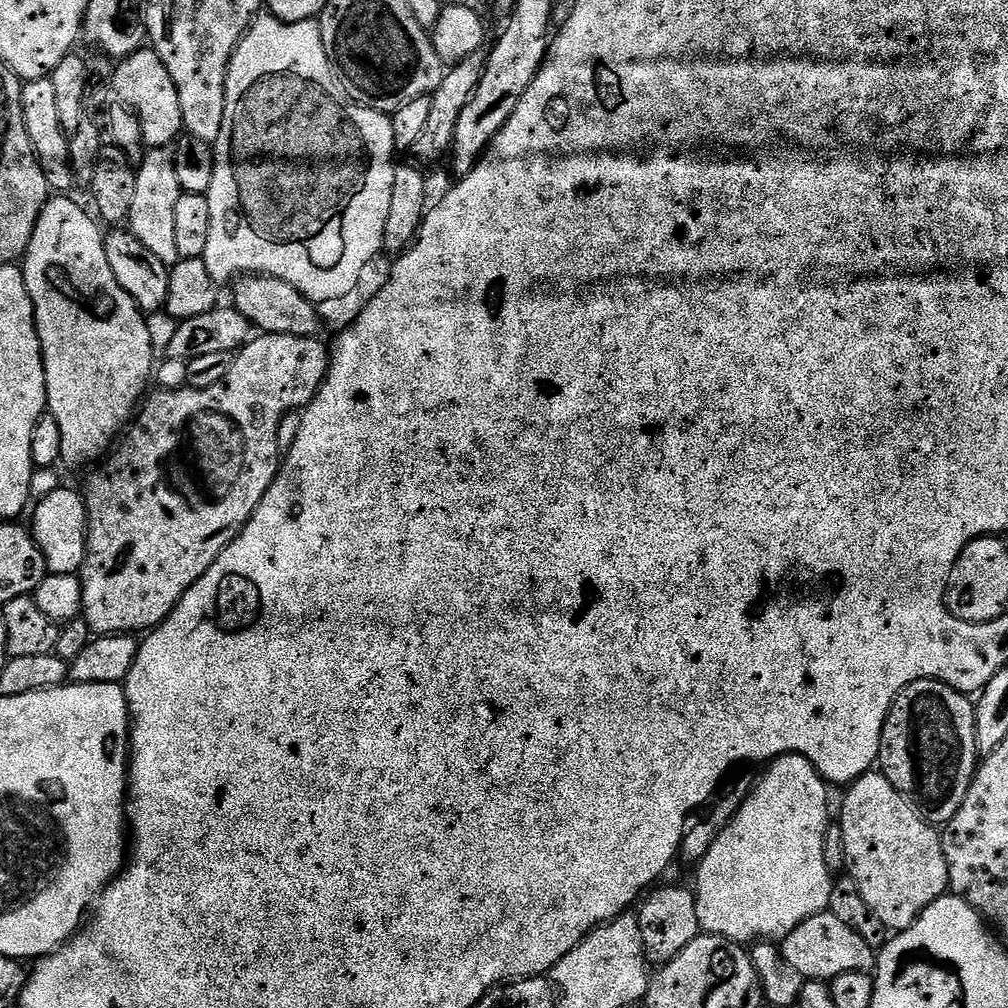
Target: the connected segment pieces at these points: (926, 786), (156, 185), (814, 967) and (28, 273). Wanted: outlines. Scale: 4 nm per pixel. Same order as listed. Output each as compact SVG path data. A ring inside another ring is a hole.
M919 680L914 682L909 688L903 688L900 691L899 698L892 703L892 708L888 712L888 717L882 730L880 739L880 759L878 761L879 771L887 780L892 783L894 790L898 790L904 795L904 798L911 802L912 807L933 826L943 826L948 824L958 814L962 802L972 785L972 777L976 774L978 767L978 753L976 751L976 709L973 701L965 693L956 692L950 686L946 686L941 680Z
M171 147L153 148L136 168L134 202L130 206L127 227L162 262L169 266L179 262L178 245L174 239L174 206L180 197L180 183L176 173L176 153Z
M830 911L819 912L810 918L800 928L795 928L779 945L780 952L786 962L804 977L805 981L818 980L830 982L838 978L838 974L851 972L871 973L876 967L877 953L850 926L846 926L839 918L834 918Z
M56 194L45 202L30 246L23 254L22 271L26 290L34 302L36 333L44 355L47 411L58 422L58 430L62 430L61 461L65 465L95 465L133 419L145 395L144 387L154 376L154 349L145 313L137 308L134 298L118 286L118 278L114 278L114 270L110 270L110 262L106 262L105 233L100 232L101 225L68 199L72 198Z

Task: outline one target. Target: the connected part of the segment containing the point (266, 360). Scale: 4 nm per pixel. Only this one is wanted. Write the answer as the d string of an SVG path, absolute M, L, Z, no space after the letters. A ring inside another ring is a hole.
M269 332L257 335L249 340L239 352L235 353L230 366L230 374L226 374L226 378L222 378L222 382L214 382L214 386L205 388L185 386L173 392L156 390L153 391L152 397L149 395L143 401L142 407L135 413L130 427L123 433L122 439L119 441L120 449L118 449L118 444L115 451L107 457L108 464L101 463L95 469L97 472L89 478L88 485L82 488L84 505L88 511L88 553L78 575L82 584L82 619L87 622L89 633L95 634L97 637L144 634L157 628L175 610L178 602L186 594L186 590L190 590L190 586L194 586L194 582L198 582L198 578L202 578L202 574L206 574L206 570L210 570L210 566L214 566L214 562L222 554L222 550L226 550L226 546L230 546L230 542L234 542L234 538L238 538L238 534L246 526L246 522L250 522L254 510L258 510L266 490L270 490L282 463L282 453L278 446L278 426L287 412L295 412L308 407L308 404L318 394L320 387L324 385L324 379L328 377L329 363L329 345L324 345L320 338Z

